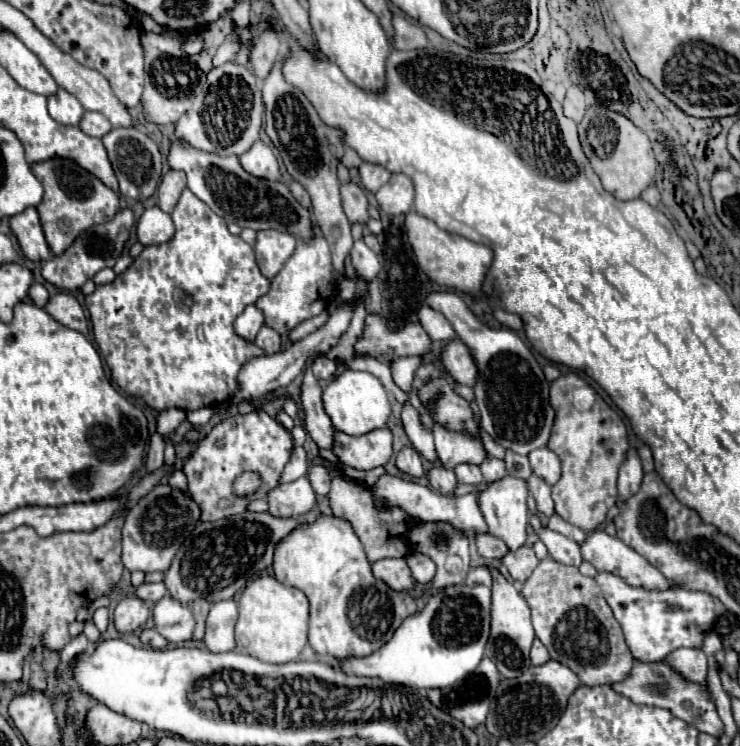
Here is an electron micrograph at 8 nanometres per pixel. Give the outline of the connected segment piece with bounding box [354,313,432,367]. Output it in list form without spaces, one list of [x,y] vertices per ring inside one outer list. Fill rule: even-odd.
[[[368,313],[364,319],[364,331],[354,343],[354,349],[356,353],[374,357],[390,367],[396,359],[428,353],[432,341],[420,323],[390,327],[382,315]]]

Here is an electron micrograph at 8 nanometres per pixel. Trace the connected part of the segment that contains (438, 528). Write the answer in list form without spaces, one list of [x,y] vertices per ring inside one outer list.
[[[416,521],[408,531],[408,541],[414,551],[428,555],[436,563],[436,575],[432,579],[432,585],[436,589],[444,589],[448,585],[466,581],[466,575],[470,571],[470,537],[464,535],[460,529],[452,527],[450,523]]]

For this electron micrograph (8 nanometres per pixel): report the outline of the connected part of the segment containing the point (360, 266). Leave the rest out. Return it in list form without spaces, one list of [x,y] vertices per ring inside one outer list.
[[[362,239],[354,241],[354,247],[352,247],[352,263],[356,267],[356,271],[366,277],[368,281],[372,281],[378,271],[380,271],[380,265],[378,265],[378,257],[366,247],[366,243]]]

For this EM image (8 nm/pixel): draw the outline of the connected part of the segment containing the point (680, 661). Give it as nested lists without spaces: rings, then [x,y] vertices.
[[[676,649],[672,655],[666,655],[662,659],[672,667],[672,671],[680,671],[684,679],[690,683],[700,683],[702,687],[708,687],[706,677],[708,677],[708,657],[702,649]]]

